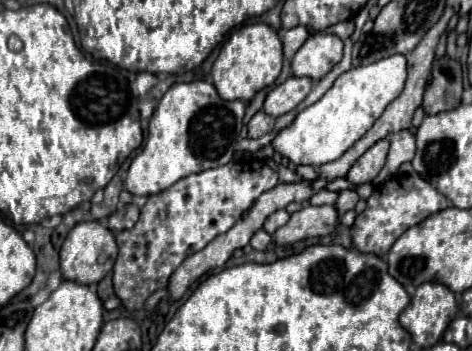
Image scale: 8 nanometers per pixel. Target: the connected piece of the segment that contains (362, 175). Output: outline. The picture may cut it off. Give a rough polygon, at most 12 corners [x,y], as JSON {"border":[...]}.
{"border":[[390,141],[372,145],[348,171],[356,185],[370,183],[384,167]]}

